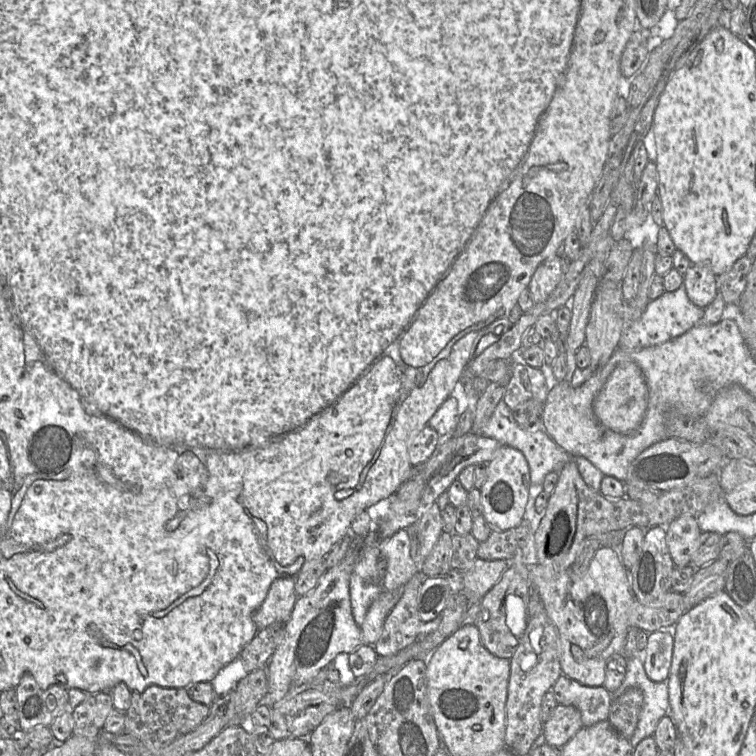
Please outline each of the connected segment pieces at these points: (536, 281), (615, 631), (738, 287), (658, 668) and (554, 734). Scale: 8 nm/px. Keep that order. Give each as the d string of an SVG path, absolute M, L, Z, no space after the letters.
M559 255L541 263L534 272L528 288L535 303L545 301L557 287L563 276L563 260Z
M601 546L583 575L575 574L571 567L564 572L556 572L540 564L526 564L526 567L528 571L527 586L529 587L529 583L534 581L547 614L558 630L561 641L562 674L585 686L603 686L606 662L611 655L623 651L630 628L628 626L628 609L634 596L629 589L621 558L611 547Z
M744 255L735 262L730 271L718 276L718 293L723 296L727 305L739 303L747 286L747 278L752 265L753 260Z
M665 630L649 634L644 669L654 682L667 682L673 655L674 637Z
M558 704L543 726L546 743L561 748L583 727L581 713L572 705Z

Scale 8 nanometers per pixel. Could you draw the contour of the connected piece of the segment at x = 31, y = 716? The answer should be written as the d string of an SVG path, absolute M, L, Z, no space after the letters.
M29 674L22 676L15 689L19 729L25 732L36 726L50 726L60 713L69 709L68 690L56 685L42 689Z

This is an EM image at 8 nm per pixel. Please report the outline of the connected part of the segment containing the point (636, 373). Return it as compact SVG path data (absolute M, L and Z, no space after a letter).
M634 362L618 365L593 401L593 413L604 427L621 434L634 432L642 423L648 405L648 387L640 367Z

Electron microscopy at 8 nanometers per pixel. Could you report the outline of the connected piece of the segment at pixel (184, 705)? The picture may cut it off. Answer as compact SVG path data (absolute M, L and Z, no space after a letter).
M149 686L142 692L132 692L124 733L136 736L146 749L158 749L194 730L209 712L209 706L193 701L185 688Z

